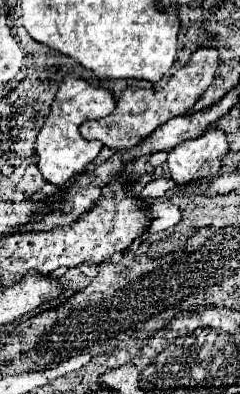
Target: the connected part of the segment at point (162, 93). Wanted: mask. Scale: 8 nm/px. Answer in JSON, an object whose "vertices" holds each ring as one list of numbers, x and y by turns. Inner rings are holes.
{"vertices":[[197,49,189,63,179,69,171,79,169,83,159,89,159,91,153,91,153,89,125,89,119,97,117,97,117,107,111,115,107,115,105,119,99,119,99,121,86,121,81,125,81,135,87,139,87,141,101,141,103,145,111,147,111,149,129,149,129,147,135,147,135,143,139,143,141,139,145,139,147,135,151,135,159,125,167,123,169,119,173,117,179,117,179,115,185,115,191,111,191,107,195,105,195,101,203,95,203,91,213,83,213,77,215,77,215,71,219,67,219,57,217,57,217,51,215,49]]}

